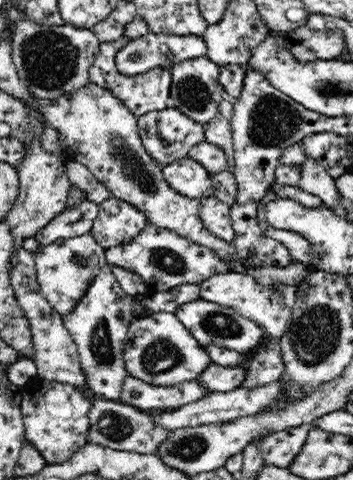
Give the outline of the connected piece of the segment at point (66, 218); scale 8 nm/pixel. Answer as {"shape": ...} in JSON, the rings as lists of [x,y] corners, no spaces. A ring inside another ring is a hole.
{"shape":[[[85,198],[72,208],[58,213],[44,228],[36,233],[35,239],[41,245],[49,245],[59,239],[71,239],[90,233],[93,220],[98,216],[98,205]]]}

